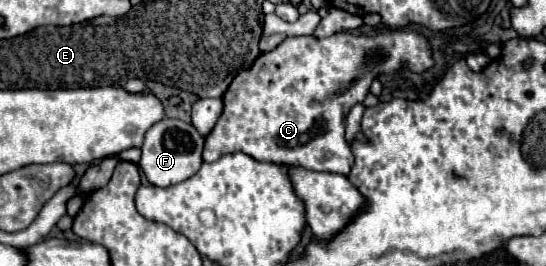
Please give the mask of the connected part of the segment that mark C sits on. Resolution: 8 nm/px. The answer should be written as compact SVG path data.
M387 31L375 37L353 33L333 33L325 39L313 35L287 37L277 49L259 55L251 67L239 71L231 81L223 93L223 113L213 131L205 137L203 161L211 163L227 153L245 153L261 163L289 163L313 171L349 175L353 153L345 139L347 113L355 103L365 99L375 77L381 73L393 73L403 65L417 73L433 65L431 47L423 35L415 31Z

